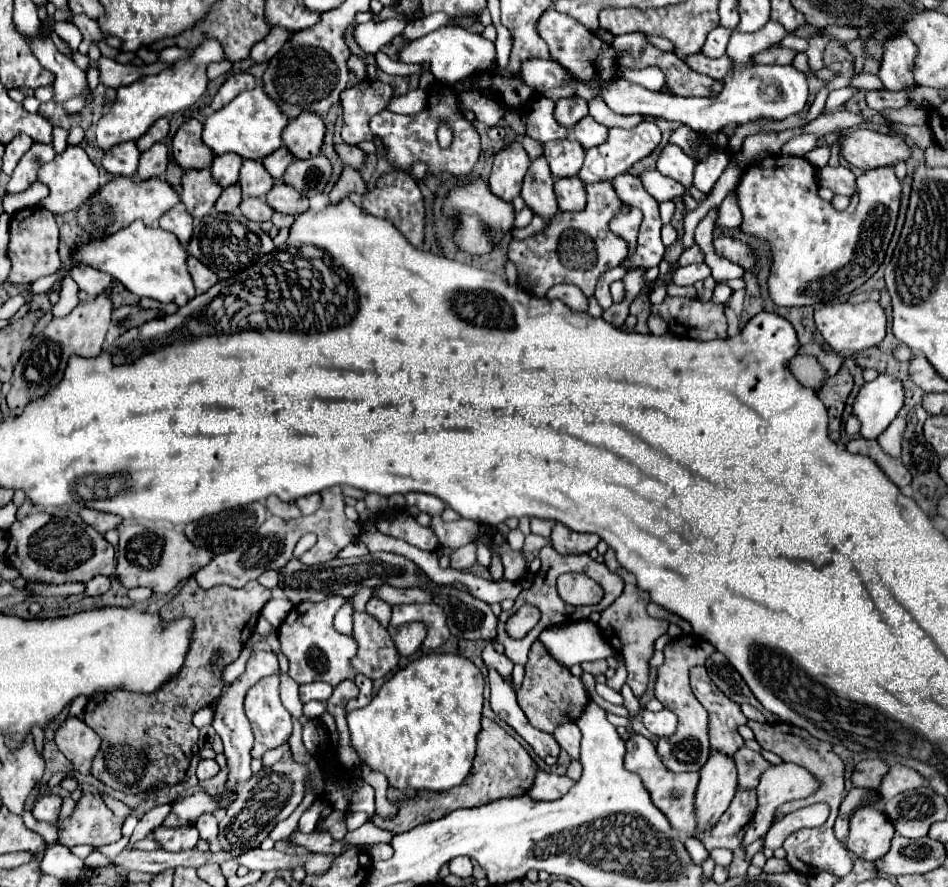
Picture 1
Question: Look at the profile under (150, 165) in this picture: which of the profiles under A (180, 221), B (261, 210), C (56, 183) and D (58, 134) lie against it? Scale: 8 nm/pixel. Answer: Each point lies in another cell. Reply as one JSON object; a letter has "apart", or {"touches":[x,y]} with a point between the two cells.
{"A":"apart","B":"apart","C":"apart","D":"apart"}

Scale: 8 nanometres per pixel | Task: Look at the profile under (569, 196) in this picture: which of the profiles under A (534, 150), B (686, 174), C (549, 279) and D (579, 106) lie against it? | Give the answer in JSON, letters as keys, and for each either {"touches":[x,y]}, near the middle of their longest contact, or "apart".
{"A":"apart","B":"apart","C":{"touches":[582,208]},"D":"apart"}

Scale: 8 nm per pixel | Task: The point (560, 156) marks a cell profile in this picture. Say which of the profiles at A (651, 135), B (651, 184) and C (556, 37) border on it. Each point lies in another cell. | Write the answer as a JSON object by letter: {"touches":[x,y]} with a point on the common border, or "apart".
{"A":{"touches":[583,162]},"B":"apart","C":"apart"}

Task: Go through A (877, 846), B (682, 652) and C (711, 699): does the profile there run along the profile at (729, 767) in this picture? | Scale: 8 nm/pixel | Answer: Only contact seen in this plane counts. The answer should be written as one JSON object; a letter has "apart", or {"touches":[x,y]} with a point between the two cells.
{"A":"apart","B":{"touches":[705,761]},"C":{"touches":[722,752]}}

